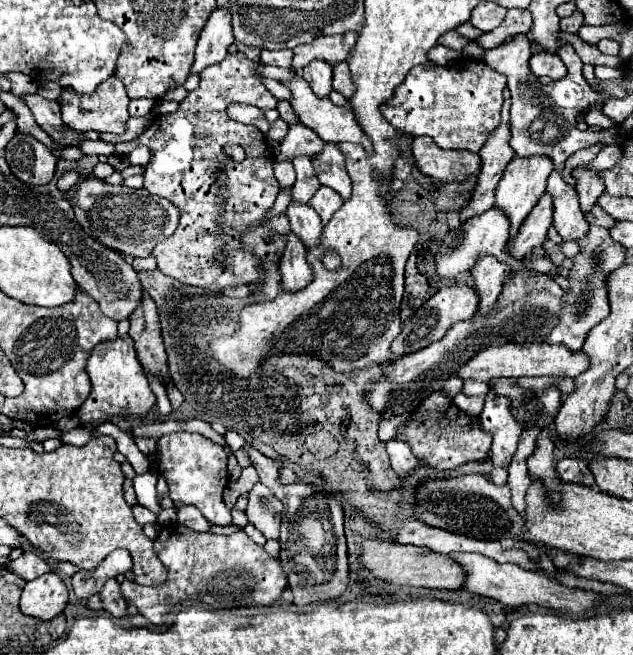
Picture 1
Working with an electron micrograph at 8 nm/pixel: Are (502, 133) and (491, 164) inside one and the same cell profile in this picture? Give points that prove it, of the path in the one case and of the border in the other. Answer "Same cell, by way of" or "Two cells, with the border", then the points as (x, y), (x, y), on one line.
Same cell, by way of (492, 149)

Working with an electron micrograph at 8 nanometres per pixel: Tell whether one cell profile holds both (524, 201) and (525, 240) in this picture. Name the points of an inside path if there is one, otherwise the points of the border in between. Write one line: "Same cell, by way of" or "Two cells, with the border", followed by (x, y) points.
Two cells, with the border (509, 246), (513, 244), (515, 237), (519, 234), (520, 228), (524, 225), (524, 220), (528, 217), (528, 214), (534, 209), (540, 198), (547, 193)

